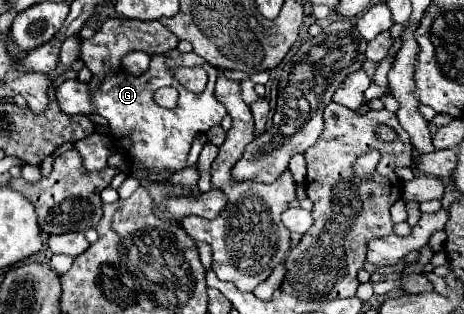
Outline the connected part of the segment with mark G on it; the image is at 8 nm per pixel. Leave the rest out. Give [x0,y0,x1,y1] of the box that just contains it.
[57,49,227,173]

